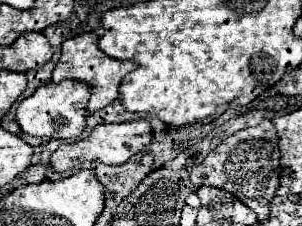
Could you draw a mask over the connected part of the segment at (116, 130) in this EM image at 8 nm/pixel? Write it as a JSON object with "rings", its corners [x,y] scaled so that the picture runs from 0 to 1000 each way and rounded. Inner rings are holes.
{"rings":[[[430,535],[430,544],[371,544],[371,553],[325,553],[298,606],[252,624],[252,633],[212,633],[199,642],[172,695],[166,695],[166,739],[179,757],[225,757],[258,712],[331,712],[351,730],[404,730],[417,721],[437,686],[470,668],[490,633],[503,624],[503,562],[490,535]]]}

